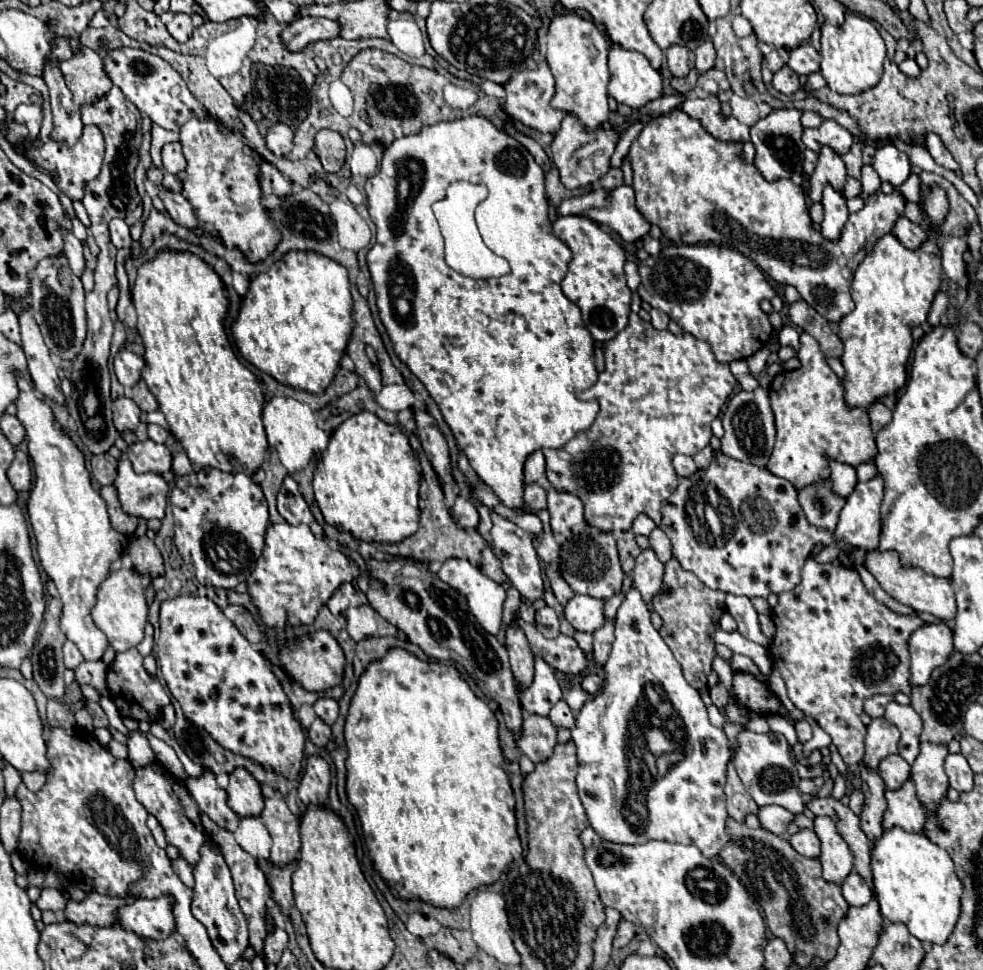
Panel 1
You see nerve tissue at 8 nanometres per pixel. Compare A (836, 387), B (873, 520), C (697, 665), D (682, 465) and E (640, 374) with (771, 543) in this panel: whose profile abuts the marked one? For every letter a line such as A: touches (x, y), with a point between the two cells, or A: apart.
A: touches (782, 477)
B: touches (845, 541)
C: touches (697, 577)
D: touches (688, 475)
E: touches (666, 499)

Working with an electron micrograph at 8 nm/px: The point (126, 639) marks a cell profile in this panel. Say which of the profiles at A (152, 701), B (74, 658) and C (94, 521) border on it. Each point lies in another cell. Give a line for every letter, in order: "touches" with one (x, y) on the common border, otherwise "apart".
A: touches (127, 649)
B: apart
C: touches (91, 610)

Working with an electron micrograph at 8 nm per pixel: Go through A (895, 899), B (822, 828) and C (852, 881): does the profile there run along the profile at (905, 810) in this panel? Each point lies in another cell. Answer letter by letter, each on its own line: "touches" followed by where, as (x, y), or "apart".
A: touches (904, 829)
B: apart
C: apart

